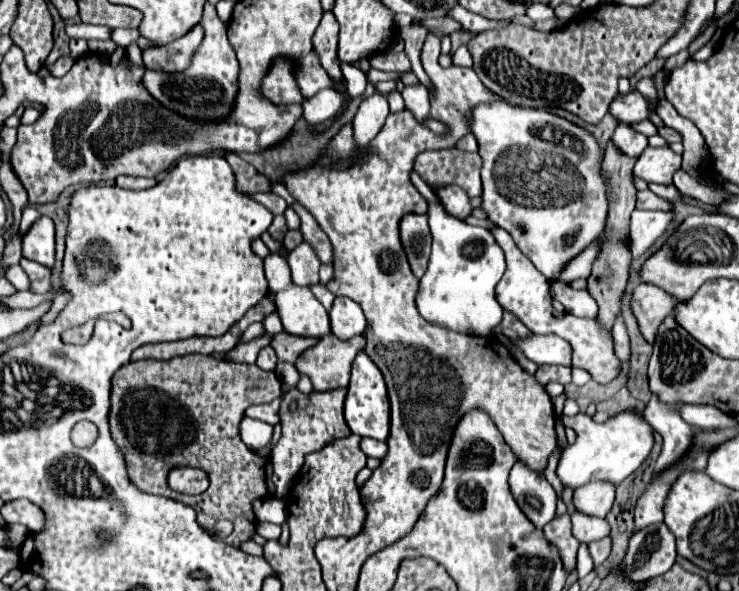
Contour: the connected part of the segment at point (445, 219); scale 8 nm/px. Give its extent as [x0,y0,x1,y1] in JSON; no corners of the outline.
[417,202,505,336]

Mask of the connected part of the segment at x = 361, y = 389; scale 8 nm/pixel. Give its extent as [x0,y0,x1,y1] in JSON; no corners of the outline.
[345,350,389,440]

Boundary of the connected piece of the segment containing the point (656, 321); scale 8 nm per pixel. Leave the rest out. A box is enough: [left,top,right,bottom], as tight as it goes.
[631,284,677,344]

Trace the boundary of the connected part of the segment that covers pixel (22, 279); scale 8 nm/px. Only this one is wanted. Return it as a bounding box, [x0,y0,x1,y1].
[5,264,29,290]

